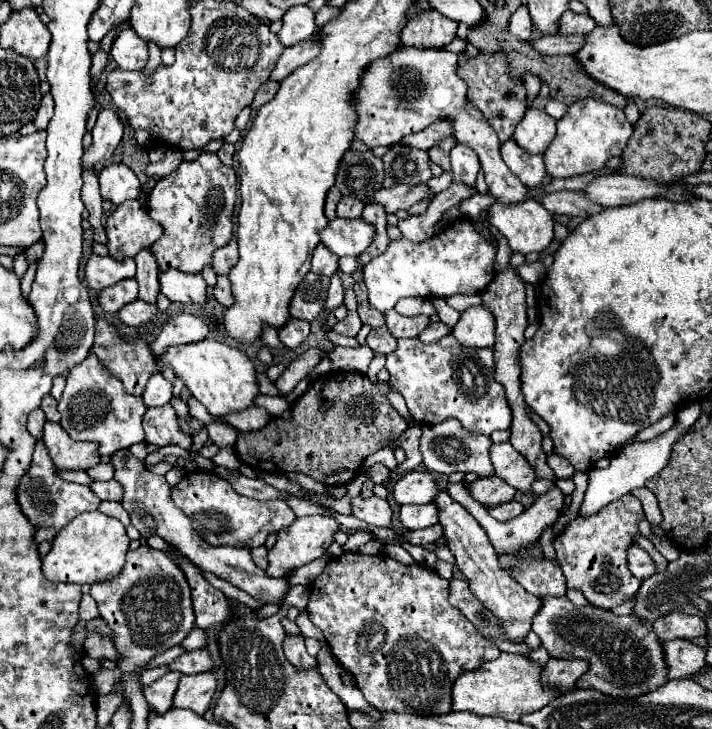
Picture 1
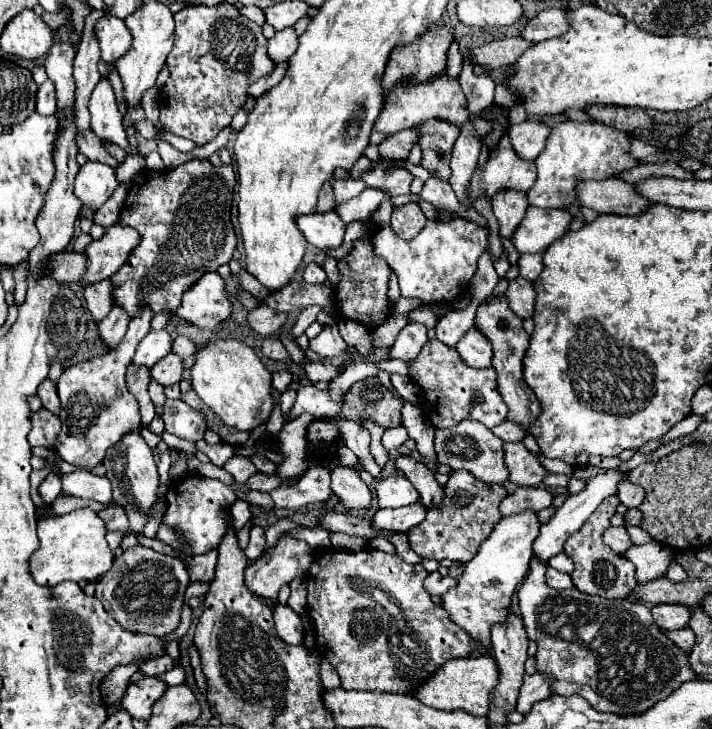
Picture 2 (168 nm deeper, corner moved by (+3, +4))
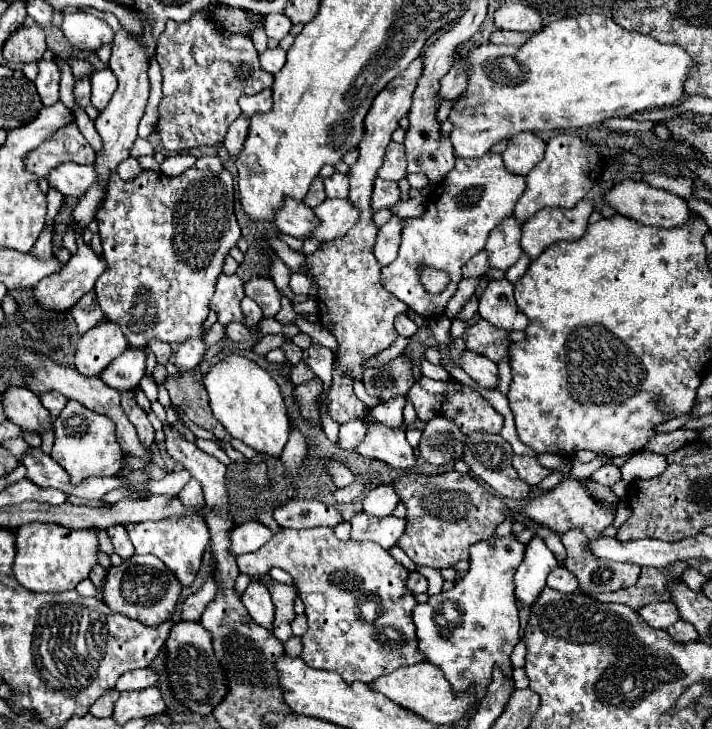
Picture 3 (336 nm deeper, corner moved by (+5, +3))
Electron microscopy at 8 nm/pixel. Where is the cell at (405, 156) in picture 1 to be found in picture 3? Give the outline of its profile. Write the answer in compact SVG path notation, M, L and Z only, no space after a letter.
M378 177L374 181L374 191L372 191L372 209L378 211L382 207L392 207L398 201L400 201L398 183L396 181L384 181Z

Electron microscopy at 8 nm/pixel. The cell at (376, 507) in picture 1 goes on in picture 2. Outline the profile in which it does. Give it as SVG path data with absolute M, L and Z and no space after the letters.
M338 466L332 472L332 490L342 498L342 504L348 510L364 510L372 500L368 486L358 472L346 466Z

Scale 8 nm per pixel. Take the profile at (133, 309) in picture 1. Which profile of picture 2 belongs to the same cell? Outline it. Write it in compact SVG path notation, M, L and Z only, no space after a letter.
M112 308L110 314L102 322L98 322L100 340L108 350L114 350L120 344L128 330L128 322L130 318L126 316L126 312L122 312L122 308Z

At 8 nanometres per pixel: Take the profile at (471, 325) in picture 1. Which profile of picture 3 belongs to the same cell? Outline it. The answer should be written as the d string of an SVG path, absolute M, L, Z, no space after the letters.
M464 349L460 355L460 367L480 385L486 389L494 389L498 381L498 365L488 357L480 357L480 353L472 353Z

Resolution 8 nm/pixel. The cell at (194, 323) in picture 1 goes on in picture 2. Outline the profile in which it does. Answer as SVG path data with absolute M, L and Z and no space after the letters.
M166 330L160 332L148 332L148 336L142 338L142 342L136 348L136 354L132 358L132 364L152 368L158 360L162 360L170 352L170 336Z

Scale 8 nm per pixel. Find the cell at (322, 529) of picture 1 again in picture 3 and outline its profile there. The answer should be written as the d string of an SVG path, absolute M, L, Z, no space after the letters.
M250 581L250 585L242 593L242 603L258 625L272 629L274 605L272 605L272 595L268 593L268 585L260 585L260 581Z

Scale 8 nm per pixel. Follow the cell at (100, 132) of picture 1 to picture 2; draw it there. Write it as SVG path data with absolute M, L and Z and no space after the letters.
M102 78L92 92L90 114L92 114L92 130L96 136L108 138L112 142L122 142L122 148L130 150L126 132L122 126L122 114L116 104L114 90L106 78Z

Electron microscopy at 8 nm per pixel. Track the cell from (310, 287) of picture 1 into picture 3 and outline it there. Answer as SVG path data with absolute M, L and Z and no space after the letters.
M254 277L252 281L248 281L248 285L244 289L246 289L246 295L262 307L264 317L274 317L280 311L280 293L274 287L272 279Z

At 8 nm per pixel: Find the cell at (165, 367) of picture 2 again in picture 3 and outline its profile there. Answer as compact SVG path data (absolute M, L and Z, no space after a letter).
M188 339L182 345L178 345L176 353L174 353L174 363L180 371L188 371L200 365L200 361L204 359L204 345L200 339Z

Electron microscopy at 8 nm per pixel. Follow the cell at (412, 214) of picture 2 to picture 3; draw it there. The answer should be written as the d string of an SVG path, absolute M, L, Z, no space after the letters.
M392 215L392 219L384 227L380 227L380 231L378 231L378 239L376 239L376 245L374 245L374 255L376 255L376 259L382 267L390 265L398 257L400 233L402 233L404 221L406 219L398 217L398 215Z

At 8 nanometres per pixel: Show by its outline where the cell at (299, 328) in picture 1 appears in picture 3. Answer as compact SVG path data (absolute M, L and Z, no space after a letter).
M220 275L216 281L214 297L210 299L210 309L218 315L218 323L222 327L228 327L230 323L244 321L244 313L240 307L245 296L244 283L238 275Z

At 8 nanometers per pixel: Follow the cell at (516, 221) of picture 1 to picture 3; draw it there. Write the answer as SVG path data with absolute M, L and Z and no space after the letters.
M582 199L572 209L542 209L536 217L522 225L522 249L536 259L548 245L556 241L576 241L588 227L592 203Z

